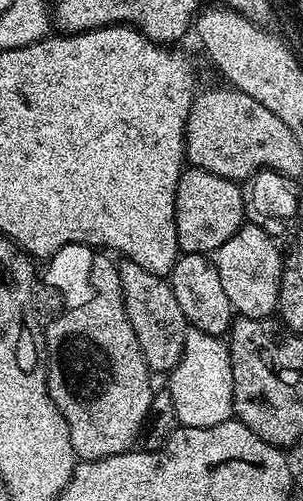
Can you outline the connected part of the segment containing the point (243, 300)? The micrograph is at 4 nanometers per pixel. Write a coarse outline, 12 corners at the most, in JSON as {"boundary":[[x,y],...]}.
{"boundary":[[243,224],[214,254],[241,317],[272,317],[285,254]]}

